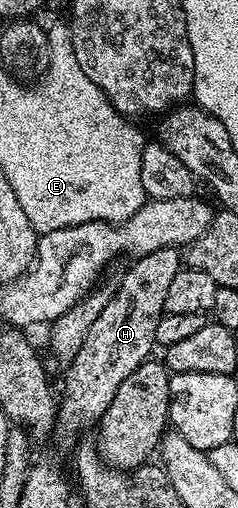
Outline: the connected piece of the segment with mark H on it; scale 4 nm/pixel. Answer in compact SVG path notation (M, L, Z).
M159 248L154 250L154 254L135 257L132 264L124 272L124 277L120 280L120 285L115 285L110 302L106 302L106 307L102 309L102 314L98 314L94 326L90 326L90 334L86 334L82 347L78 349L78 354L66 366L68 372L64 376L64 397L61 395L58 400L58 424L68 432L80 432L88 423L99 422L106 414L106 406L114 402L114 394L118 394L118 386L138 370L144 361L153 355L152 348L157 347L154 338L154 330L158 330L158 322L165 319L166 313L164 303L166 293L170 291L170 285L174 283L174 278L182 271L182 252L178 248Z

